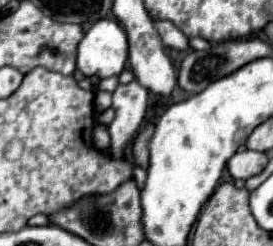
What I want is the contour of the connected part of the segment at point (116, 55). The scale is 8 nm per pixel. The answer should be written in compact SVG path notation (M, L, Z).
M97 20L79 42L77 70L85 76L119 76L127 60L127 36L117 20Z

